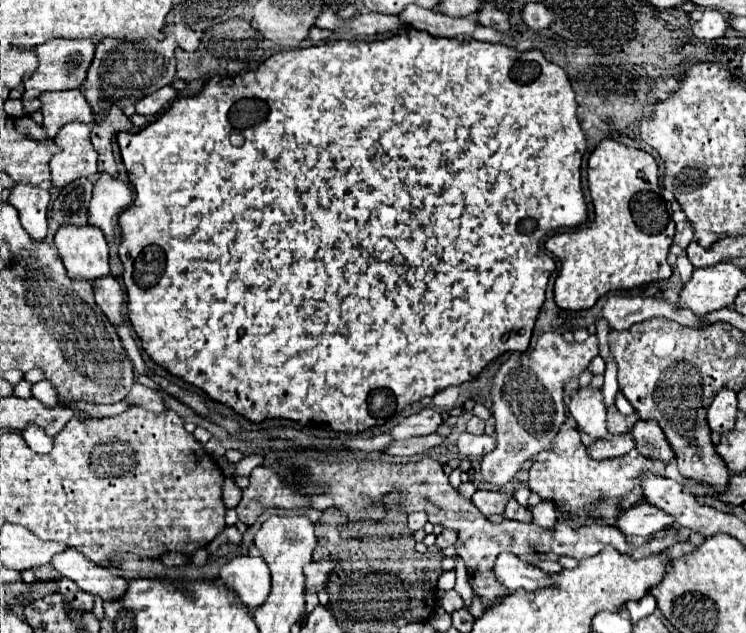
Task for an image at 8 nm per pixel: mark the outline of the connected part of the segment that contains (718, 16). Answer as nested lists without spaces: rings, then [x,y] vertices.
[[[706,8],[704,16],[692,26],[692,32],[696,38],[700,40],[712,40],[712,38],[720,38],[726,34],[728,28],[728,20],[720,10],[714,8]]]

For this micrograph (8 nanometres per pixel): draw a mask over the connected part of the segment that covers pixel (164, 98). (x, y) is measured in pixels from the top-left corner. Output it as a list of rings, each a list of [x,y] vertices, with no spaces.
[[[164,86],[148,96],[144,96],[144,100],[138,100],[136,102],[136,112],[140,116],[146,116],[146,118],[154,118],[158,116],[162,110],[166,110],[174,100],[176,100],[178,92],[172,88],[172,86]]]

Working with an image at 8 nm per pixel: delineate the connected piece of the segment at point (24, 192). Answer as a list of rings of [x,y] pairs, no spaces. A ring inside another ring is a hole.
[[[18,184],[12,188],[8,202],[18,210],[22,228],[34,238],[44,240],[46,236],[46,210],[50,202],[48,190]]]

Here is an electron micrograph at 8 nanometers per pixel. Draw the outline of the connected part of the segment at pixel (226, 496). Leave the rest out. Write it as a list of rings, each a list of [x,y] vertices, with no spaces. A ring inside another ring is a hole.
[[[224,476],[224,486],[222,486],[222,500],[228,508],[234,508],[240,502],[242,490],[234,484],[232,476]]]

